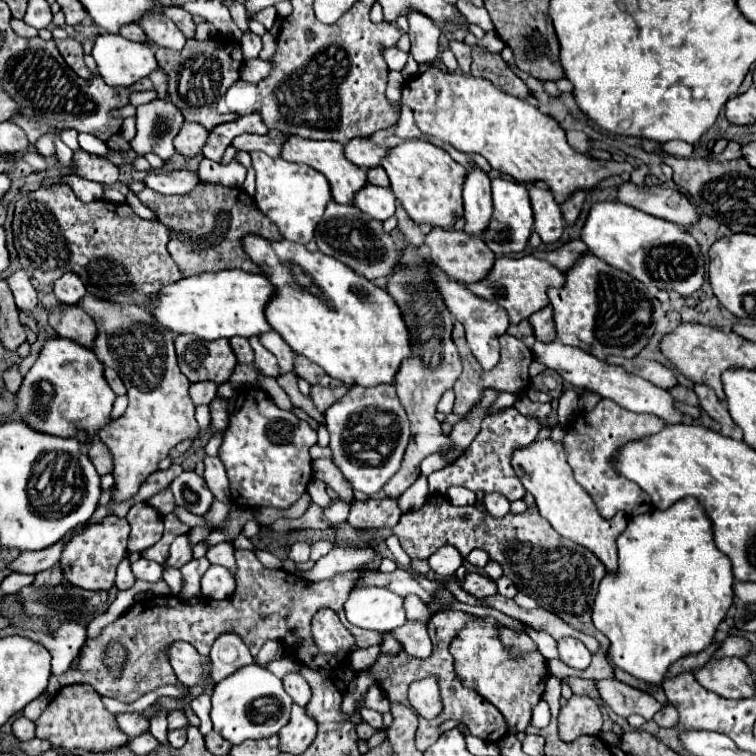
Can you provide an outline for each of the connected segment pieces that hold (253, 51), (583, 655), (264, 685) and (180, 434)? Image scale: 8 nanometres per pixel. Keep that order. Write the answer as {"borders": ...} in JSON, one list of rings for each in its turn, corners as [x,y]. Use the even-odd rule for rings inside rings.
{"borders":[[[[246,32],[240,46],[242,46],[242,54],[244,54],[246,60],[248,58],[258,58],[258,54],[262,50],[262,40],[260,40],[260,36],[256,36],[252,32]]],[[[562,638],[558,642],[558,656],[566,666],[576,668],[576,670],[588,668],[592,660],[592,654],[586,650],[586,646],[574,638]]],[[[250,664],[236,670],[232,676],[224,678],[212,690],[212,724],[214,730],[224,736],[230,744],[240,744],[248,738],[270,738],[280,732],[282,726],[290,720],[292,698],[284,692],[282,680],[278,680],[272,672]]],[[[86,294],[78,302],[78,306],[82,310],[86,310],[98,326],[98,338],[94,340],[94,346],[92,346],[94,354],[98,356],[98,360],[104,366],[114,368],[118,372],[118,376],[122,378],[122,382],[128,390],[130,402],[128,402],[124,416],[108,422],[98,432],[100,440],[110,448],[110,452],[114,456],[114,472],[112,474],[116,480],[116,492],[114,492],[112,500],[122,502],[122,500],[132,498],[138,492],[142,482],[158,468],[158,462],[168,456],[170,448],[174,448],[178,442],[182,442],[186,438],[196,440],[200,436],[200,426],[196,420],[192,420],[192,400],[188,394],[190,382],[178,368],[176,352],[174,352],[174,334],[170,334],[170,330],[166,330],[164,326],[158,326],[158,322],[154,322],[154,314],[150,314],[148,308],[128,306],[128,304],[126,306],[124,304],[110,304],[106,300],[94,298],[92,294]]]]}

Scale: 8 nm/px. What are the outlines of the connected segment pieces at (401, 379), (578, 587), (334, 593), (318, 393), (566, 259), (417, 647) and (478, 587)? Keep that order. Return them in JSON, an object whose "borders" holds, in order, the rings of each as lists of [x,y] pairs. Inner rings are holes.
{"borders":[[[[408,246],[402,254],[402,266],[388,278],[388,294],[396,300],[396,304],[402,310],[404,322],[410,330],[412,338],[412,352],[414,356],[404,360],[398,374],[396,374],[396,392],[398,398],[406,410],[406,416],[410,420],[410,442],[406,448],[406,454],[402,458],[400,470],[386,482],[382,488],[388,496],[400,496],[408,486],[414,484],[414,480],[420,476],[420,462],[434,452],[448,452],[454,448],[450,438],[442,432],[440,422],[436,420],[436,404],[440,396],[454,386],[462,372],[460,354],[452,342],[452,326],[454,318],[446,310],[440,294],[436,292],[434,284],[430,282],[430,276],[426,274],[426,260],[418,256],[416,248]]],[[[430,494],[426,504],[422,506],[422,510],[410,510],[410,514],[402,514],[398,524],[392,528],[392,532],[398,536],[400,546],[412,560],[414,558],[424,560],[444,544],[456,546],[462,556],[470,554],[474,548],[486,550],[490,560],[494,560],[502,566],[504,576],[514,582],[518,592],[528,594],[530,598],[534,598],[538,602],[540,608],[544,608],[552,614],[558,614],[562,620],[566,620],[576,630],[592,634],[600,642],[600,648],[608,648],[608,644],[610,644],[608,638],[600,630],[596,630],[592,624],[592,604],[594,604],[594,598],[598,592],[598,584],[606,576],[604,564],[590,550],[574,544],[572,540],[564,540],[558,532],[554,532],[554,528],[538,514],[536,506],[528,507],[522,514],[508,512],[508,516],[500,518],[500,520],[496,520],[496,518],[486,520],[486,518],[488,518],[488,512],[480,510],[478,506],[452,506],[446,496]]],[[[236,550],[234,552],[238,560],[238,588],[236,588],[236,608],[234,608],[234,598],[226,600],[210,600],[202,598],[198,604],[190,606],[188,602],[180,600],[178,596],[152,596],[146,600],[136,602],[126,614],[122,614],[116,622],[108,624],[96,638],[88,640],[82,646],[82,656],[78,660],[78,666],[74,670],[66,670],[62,676],[52,676],[48,690],[44,690],[44,696],[52,696],[56,690],[68,686],[68,684],[90,684],[100,696],[110,696],[122,702],[134,702],[140,696],[156,690],[162,684],[174,684],[182,687],[183,684],[176,678],[168,656],[166,648],[176,642],[176,640],[186,640],[190,642],[202,656],[210,654],[210,648],[214,640],[224,634],[224,632],[234,632],[242,640],[246,640],[248,650],[252,656],[256,656],[266,640],[284,640],[286,634],[294,632],[298,634],[300,642],[296,646],[286,646],[284,650],[292,654],[300,664],[310,666],[310,670],[316,670],[324,674],[326,680],[332,680],[332,676],[348,666],[348,656],[328,656],[328,660],[314,662],[320,656],[318,646],[314,646],[312,632],[310,632],[310,622],[312,616],[320,608],[332,608],[340,616],[342,624],[350,628],[356,646],[358,648],[368,648],[376,646],[382,642],[380,632],[374,630],[362,630],[358,626],[348,624],[344,616],[344,600],[348,598],[350,590],[354,588],[354,582],[362,578],[362,572],[358,574],[336,574],[334,578],[322,580],[322,582],[306,582],[304,578],[298,578],[292,572],[286,570],[268,570],[262,566],[262,562],[256,558],[254,552],[250,550]],[[110,640],[118,640],[126,652],[128,652],[128,662],[122,670],[122,676],[116,680],[112,672],[104,666],[104,646]]],[[[312,386],[310,388],[310,398],[320,412],[326,412],[334,402],[338,402],[338,398],[342,398],[346,394],[346,390],[348,390],[348,386],[338,386],[338,388]]],[[[572,240],[572,242],[566,242],[562,244],[558,250],[554,252],[534,252],[536,258],[542,258],[550,264],[554,264],[558,270],[570,270],[570,266],[574,266],[578,262],[580,256],[588,254],[588,246],[582,242],[582,240]]],[[[408,620],[406,626],[398,628],[392,632],[404,646],[404,650],[414,656],[414,658],[428,658],[432,654],[432,644],[426,632],[426,624],[424,622],[414,622]]],[[[470,572],[466,576],[466,580],[462,582],[462,588],[472,594],[474,598],[486,598],[486,596],[494,596],[498,590],[494,588],[494,580],[486,578],[486,576],[480,576],[476,572]]]]}

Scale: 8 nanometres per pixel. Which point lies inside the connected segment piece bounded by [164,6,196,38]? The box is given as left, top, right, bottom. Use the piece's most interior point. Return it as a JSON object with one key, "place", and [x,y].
{"place":[182,19]}

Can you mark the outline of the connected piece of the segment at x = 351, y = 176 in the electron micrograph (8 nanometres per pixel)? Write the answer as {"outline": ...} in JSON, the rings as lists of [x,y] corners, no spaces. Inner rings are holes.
{"outline":[[[290,136],[288,142],[284,144],[282,150],[282,158],[288,162],[300,162],[306,166],[312,166],[314,170],[322,172],[328,182],[330,182],[330,190],[332,190],[332,198],[340,204],[352,204],[354,202],[354,194],[366,186],[368,178],[366,178],[366,170],[360,166],[354,166],[348,158],[344,158],[344,146],[340,142],[332,142],[332,140],[308,140],[308,138],[300,138],[300,136]]]}

